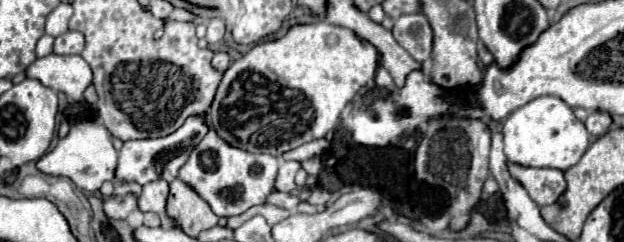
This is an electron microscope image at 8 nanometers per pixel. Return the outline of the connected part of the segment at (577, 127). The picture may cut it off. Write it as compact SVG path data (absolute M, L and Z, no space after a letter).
M540 96L526 106L514 110L502 126L504 134L504 154L508 162L520 166L538 168L558 168L568 170L574 166L590 144L590 134L586 126L574 116L572 108L556 96Z

